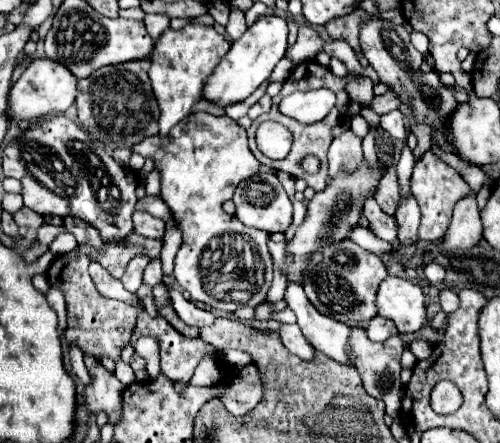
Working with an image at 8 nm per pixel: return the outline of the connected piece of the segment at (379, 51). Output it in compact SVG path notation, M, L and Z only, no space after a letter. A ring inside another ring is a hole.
M372 16L372 18L368 18L360 24L360 46L362 46L362 52L364 52L366 60L370 62L370 66L378 72L380 80L386 82L390 86L390 90L394 90L402 98L404 104L410 104L414 108L418 120L424 120L424 118L430 120L432 134L436 136L438 144L444 150L454 152L454 148L442 136L442 126L444 126L444 120L450 116L452 108L456 108L458 102L456 102L454 94L440 84L436 72L422 74L418 70L424 56L410 44L410 36L408 36L406 28L396 26L394 22L386 20L386 18Z

